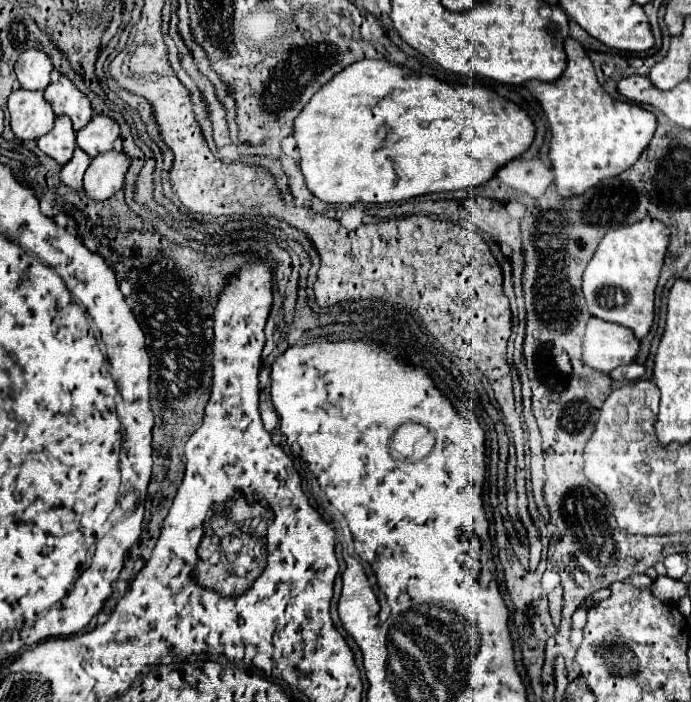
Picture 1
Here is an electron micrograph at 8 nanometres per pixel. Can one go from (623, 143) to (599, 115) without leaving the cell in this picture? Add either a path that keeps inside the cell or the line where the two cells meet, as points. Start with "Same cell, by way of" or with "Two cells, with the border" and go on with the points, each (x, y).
Same cell, by way of (610, 132)

